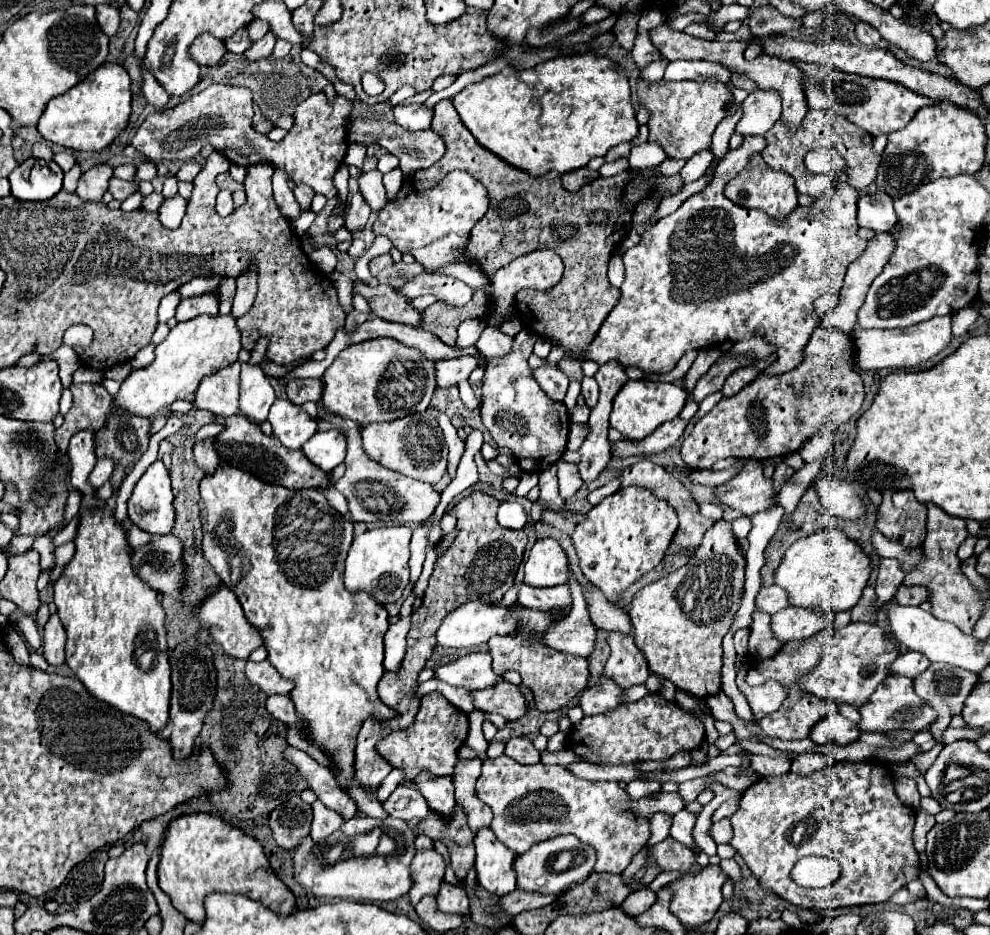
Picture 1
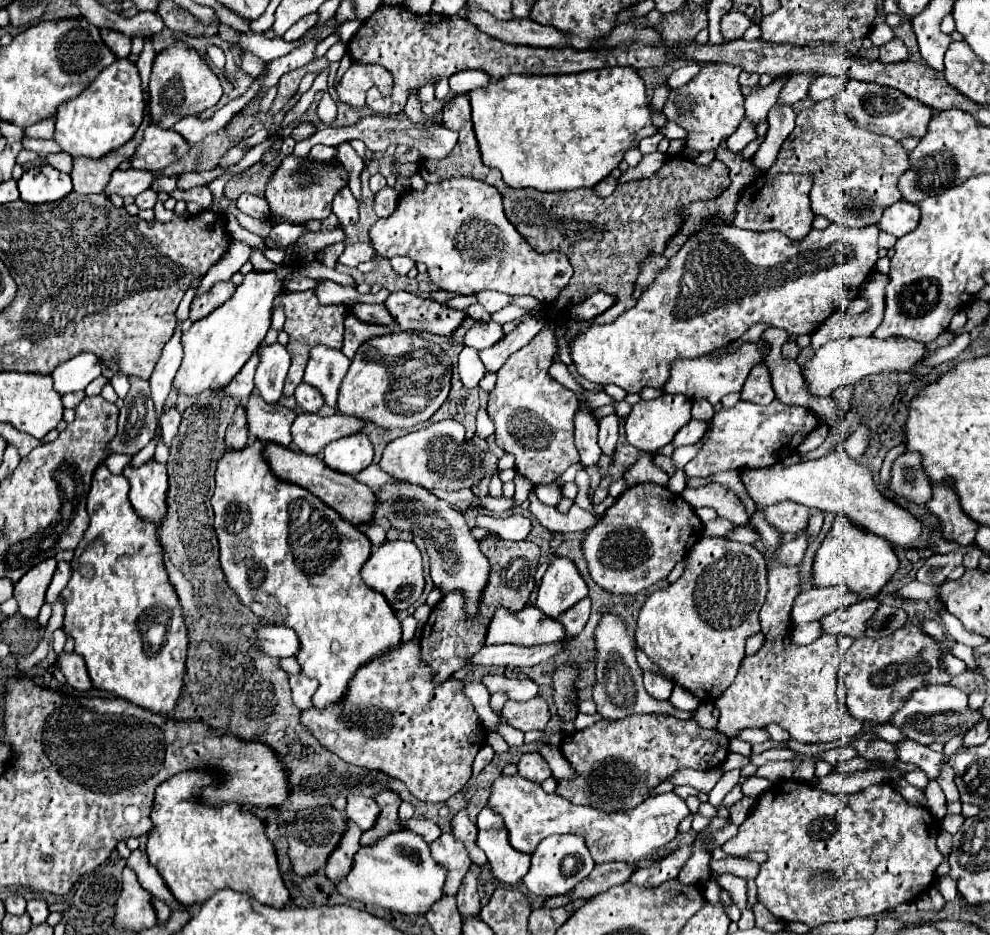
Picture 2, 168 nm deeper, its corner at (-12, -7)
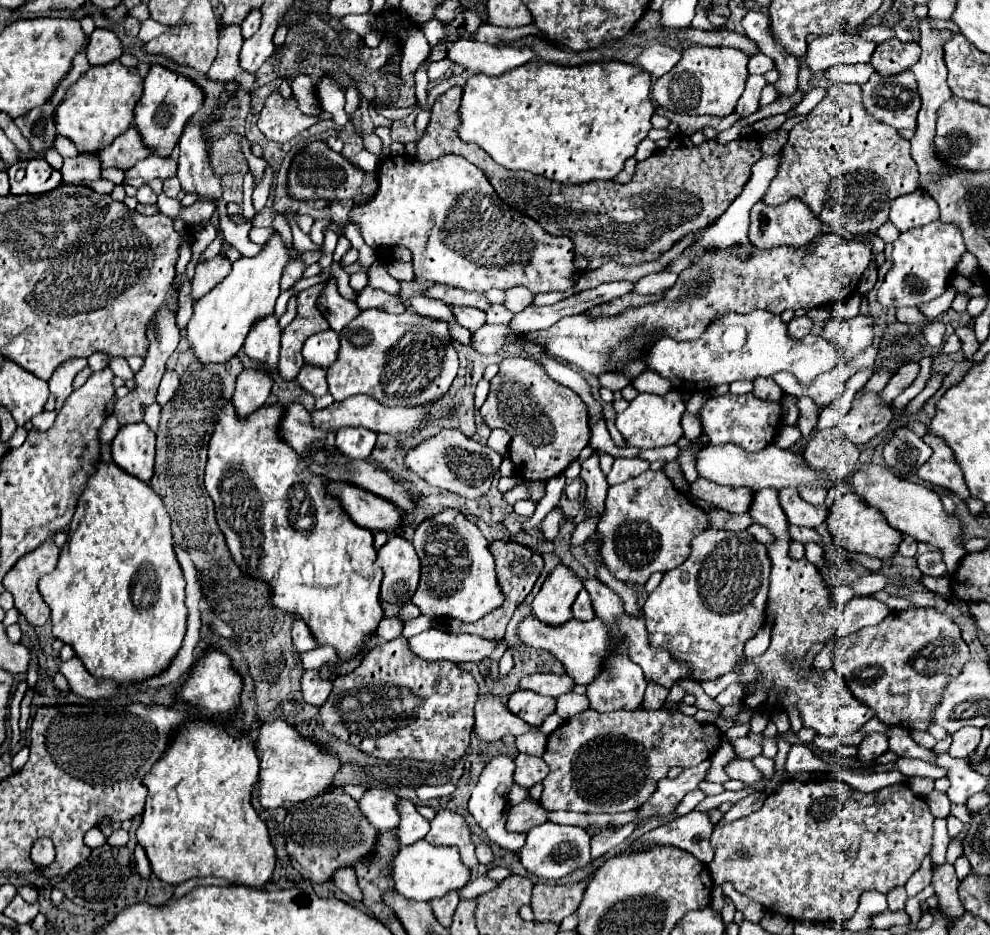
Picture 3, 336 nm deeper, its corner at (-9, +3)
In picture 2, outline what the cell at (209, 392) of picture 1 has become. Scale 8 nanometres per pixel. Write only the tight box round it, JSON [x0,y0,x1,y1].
[245,392,295,446]

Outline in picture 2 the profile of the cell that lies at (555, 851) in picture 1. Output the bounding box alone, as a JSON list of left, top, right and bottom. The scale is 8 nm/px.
[523,836,595,896]

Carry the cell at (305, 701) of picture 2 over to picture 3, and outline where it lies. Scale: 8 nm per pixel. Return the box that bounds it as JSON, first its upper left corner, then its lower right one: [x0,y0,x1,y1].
[302,670,332,706]

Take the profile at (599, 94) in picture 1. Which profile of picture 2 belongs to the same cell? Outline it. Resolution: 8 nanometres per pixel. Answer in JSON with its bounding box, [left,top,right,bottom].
[469,68,657,192]

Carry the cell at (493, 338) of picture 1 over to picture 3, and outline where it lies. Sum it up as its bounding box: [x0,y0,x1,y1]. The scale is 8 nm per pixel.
[452,308,486,332]

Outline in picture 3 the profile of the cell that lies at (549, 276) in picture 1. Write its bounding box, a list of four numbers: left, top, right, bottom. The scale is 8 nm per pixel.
[348,156,578,294]

